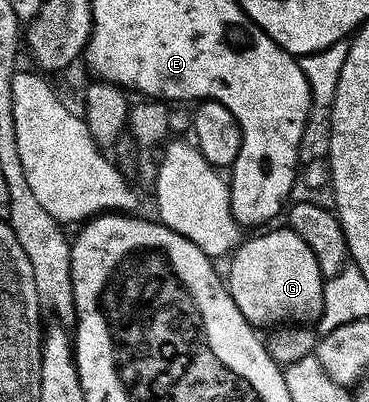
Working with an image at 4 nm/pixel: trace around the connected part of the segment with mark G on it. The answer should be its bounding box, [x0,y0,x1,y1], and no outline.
[224,229,324,329]

